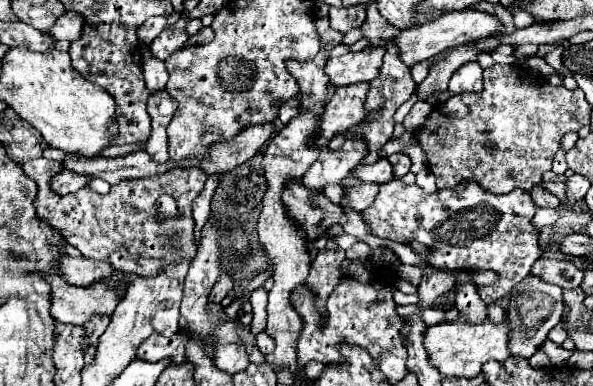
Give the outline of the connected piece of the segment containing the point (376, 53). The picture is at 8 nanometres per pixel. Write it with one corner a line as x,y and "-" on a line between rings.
370,45
362,51
350,51
342,57
332,57
326,63
326,75
336,87
360,81
370,83
382,67
384,53
386,53
384,47

